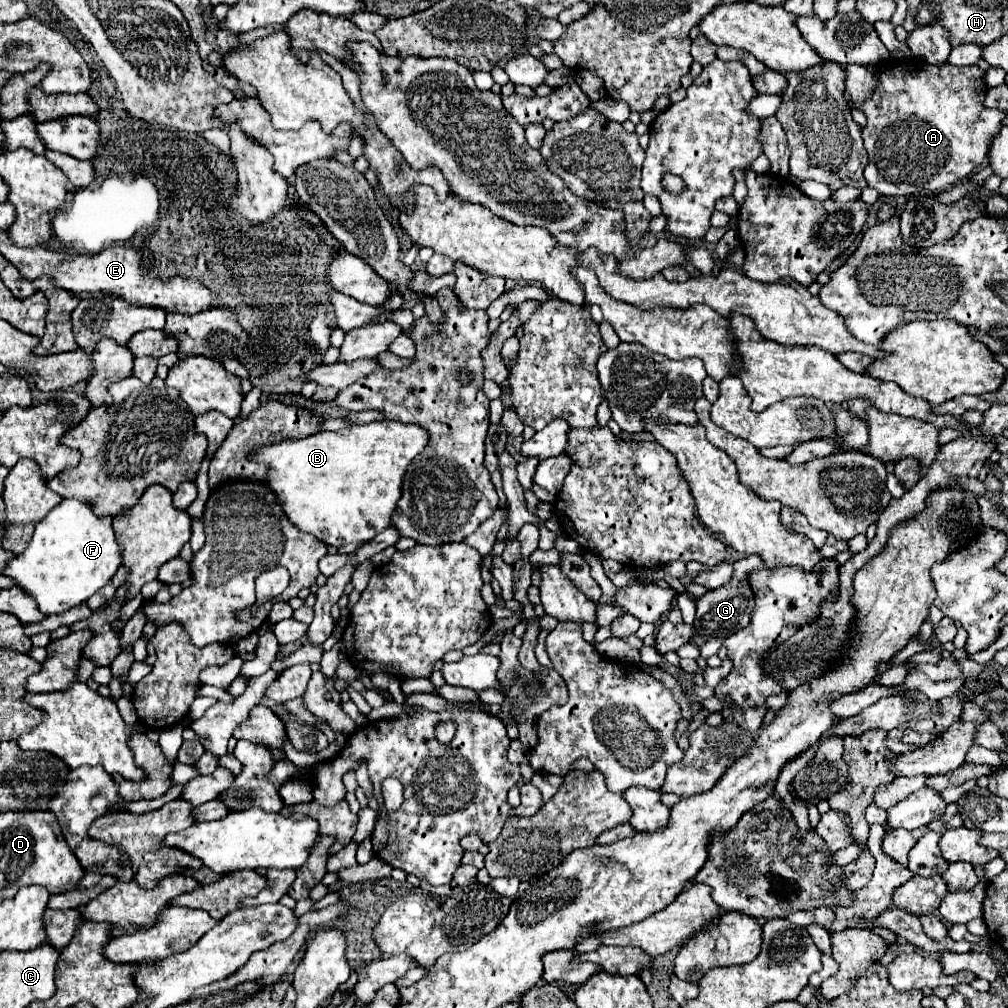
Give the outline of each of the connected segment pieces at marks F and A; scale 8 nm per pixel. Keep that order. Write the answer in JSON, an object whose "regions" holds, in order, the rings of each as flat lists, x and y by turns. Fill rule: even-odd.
{"regions":[[[64,499,58,507,54,507,34,529,32,541,22,551,22,555,16,555,8,561,2,575,10,577,18,589,22,589,26,595,30,595,36,601,36,607,44,615,58,615,66,609,72,609,74,605,84,603,90,595,94,595,100,587,104,587,112,575,118,571,122,563,122,553,116,541,116,535,112,531,112,519,110,517,94,517,92,509,76,499]],[[910,57,910,59,904,59,904,61,896,61,892,63,890,67,874,67,874,77,878,81,872,97,868,97,864,103,856,105,858,111,862,111,866,117,868,117,868,125,866,129,862,131,862,139,864,139,864,147,868,151,868,157,870,157,870,163,864,171,864,177,868,181,868,185,872,189,876,189,880,195,884,197,920,197,920,195,936,195,944,189,948,189,948,185,954,185,958,183,960,179,968,177,988,155,988,145,992,141,992,137,998,133,998,129,1002,127,1002,119,1006,117,1004,113,1000,113,998,109,986,109,982,105,984,101,984,95,986,95,986,83,984,83,984,71,978,69,978,67,954,67,950,63,942,63,942,65,930,65,926,61,918,61,916,57]]]}

